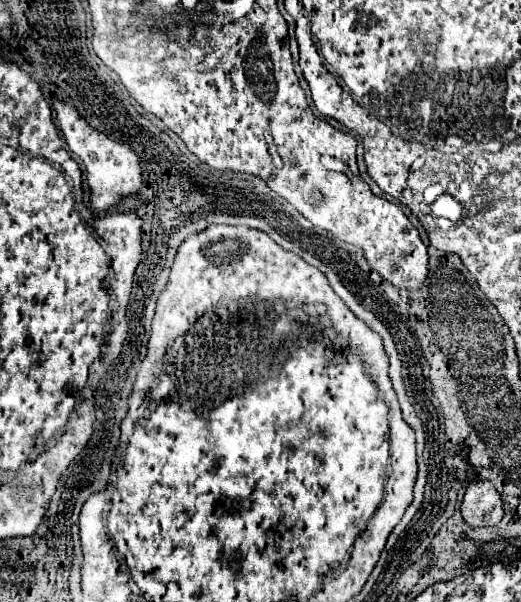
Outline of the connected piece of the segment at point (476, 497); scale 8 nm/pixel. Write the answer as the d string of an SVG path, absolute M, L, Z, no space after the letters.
M478 480L466 488L462 500L462 516L470 526L492 526L504 516L502 498L488 480Z

